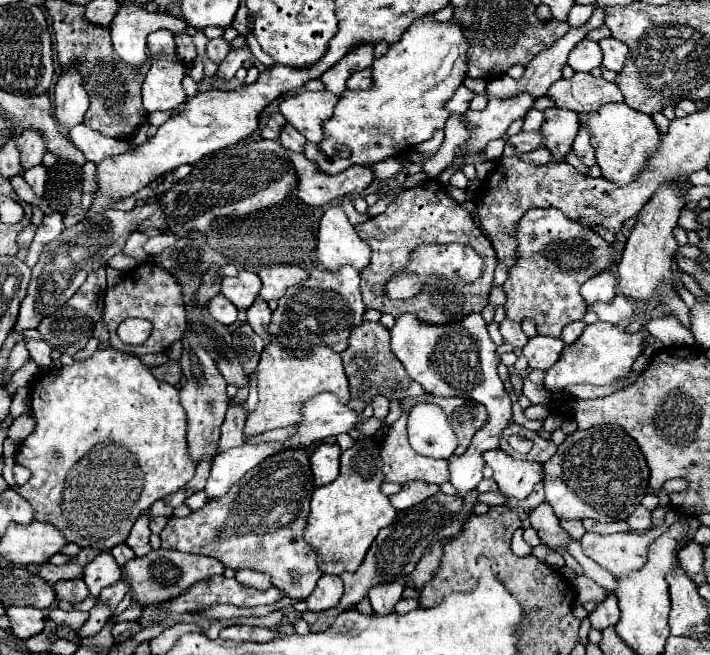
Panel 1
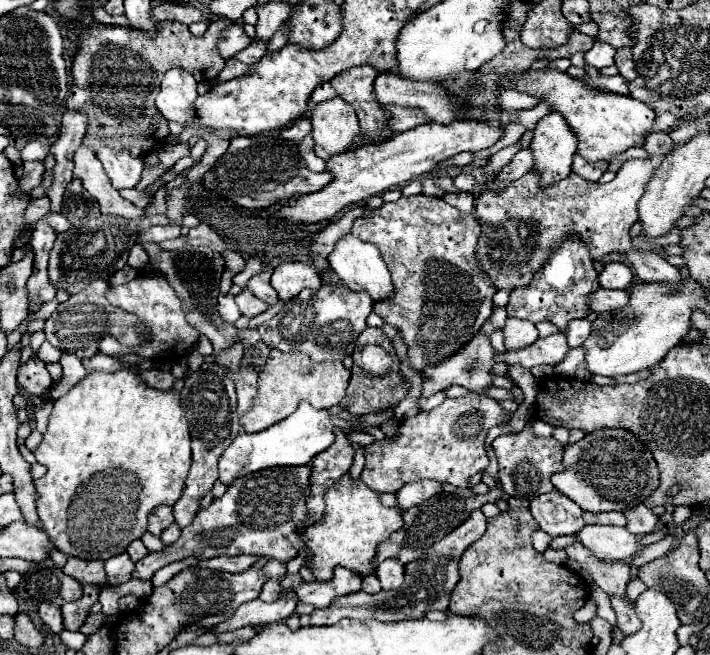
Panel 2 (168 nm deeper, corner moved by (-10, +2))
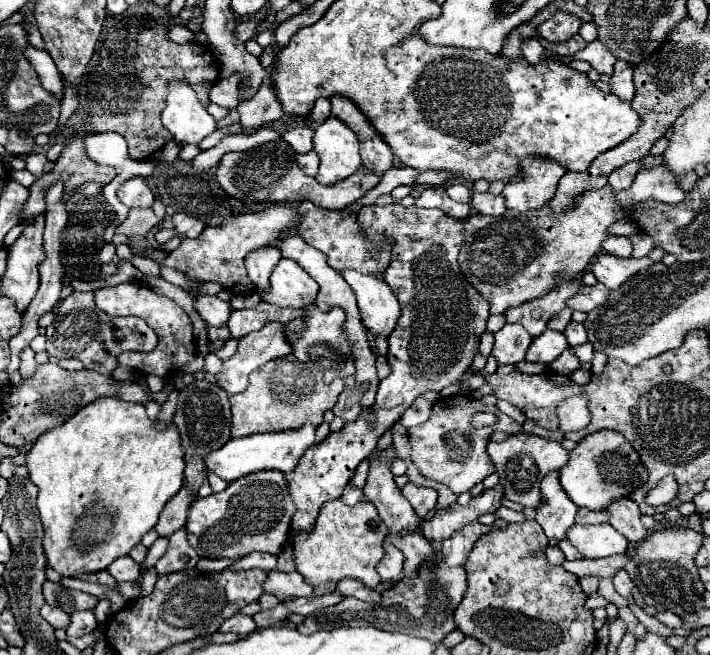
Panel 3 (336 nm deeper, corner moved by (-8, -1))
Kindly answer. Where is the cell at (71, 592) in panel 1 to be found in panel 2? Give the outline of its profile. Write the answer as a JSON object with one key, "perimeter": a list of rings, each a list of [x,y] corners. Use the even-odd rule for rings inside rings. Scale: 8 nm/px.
{"perimeter":[[[82,586],[84,588],[84,596],[76,602],[68,602],[62,606],[62,614],[64,614],[64,626],[70,632],[78,632],[80,626],[86,622],[90,608],[98,602],[98,588],[96,586]]]}

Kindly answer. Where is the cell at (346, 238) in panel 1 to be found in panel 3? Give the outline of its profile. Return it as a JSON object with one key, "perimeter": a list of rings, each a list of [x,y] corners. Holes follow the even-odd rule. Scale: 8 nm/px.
{"perimeter":[[[342,269],[340,275],[346,279],[346,283],[352,287],[352,291],[356,295],[362,323],[372,333],[380,333],[380,335],[388,337],[388,333],[394,329],[394,323],[398,321],[398,315],[400,315],[400,305],[398,305],[396,295],[392,293],[390,285],[386,281],[380,281],[376,275],[366,275],[366,273],[360,273],[356,269]]]}

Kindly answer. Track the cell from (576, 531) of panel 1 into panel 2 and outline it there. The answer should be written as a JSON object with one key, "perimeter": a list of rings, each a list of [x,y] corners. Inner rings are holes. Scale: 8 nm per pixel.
{"perimeter":[[[556,490],[550,494],[540,494],[536,500],[532,500],[530,512],[540,528],[550,536],[576,534],[584,526],[582,508]]]}

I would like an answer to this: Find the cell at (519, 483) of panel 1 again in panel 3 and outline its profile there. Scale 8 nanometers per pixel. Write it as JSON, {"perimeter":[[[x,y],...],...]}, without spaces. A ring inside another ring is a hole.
{"perimeter":[[[528,433],[512,435],[502,443],[488,443],[488,455],[496,465],[496,473],[500,475],[504,497],[524,507],[536,507],[540,503],[542,479],[552,471],[560,471],[568,463],[568,451],[560,443]]]}

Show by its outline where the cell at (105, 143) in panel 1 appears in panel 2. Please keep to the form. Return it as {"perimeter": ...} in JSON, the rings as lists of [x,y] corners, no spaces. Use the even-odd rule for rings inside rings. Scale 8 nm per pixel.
{"perimeter":[[[108,146],[98,148],[96,152],[98,160],[104,166],[104,172],[108,174],[108,178],[112,180],[116,190],[124,190],[124,188],[134,188],[140,178],[142,178],[142,158],[134,158],[130,156],[126,150],[116,152]]]}

